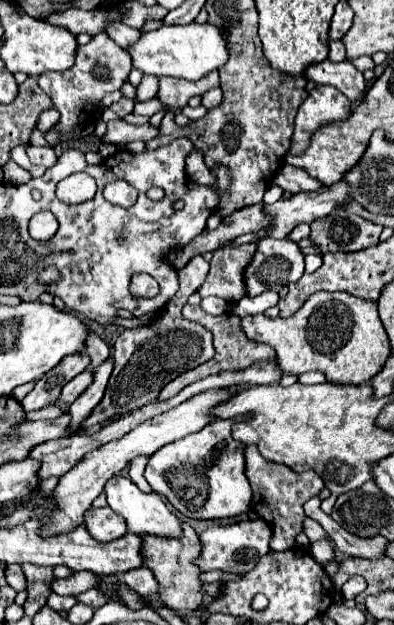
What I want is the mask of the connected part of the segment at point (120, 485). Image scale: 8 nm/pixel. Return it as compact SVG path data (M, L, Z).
M112 476L106 482L104 488L106 496L108 496L108 506L120 514L126 520L128 532L134 534L146 534L146 536L162 536L162 538L180 538L182 536L182 520L164 504L164 500L150 492L150 494L142 494L142 490L138 490L138 486L126 478L126 476Z

